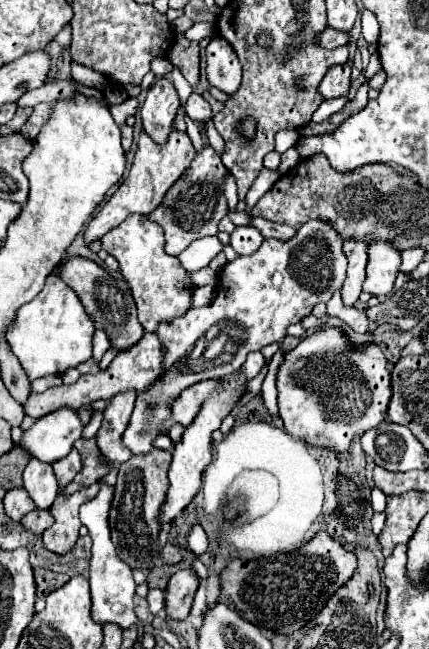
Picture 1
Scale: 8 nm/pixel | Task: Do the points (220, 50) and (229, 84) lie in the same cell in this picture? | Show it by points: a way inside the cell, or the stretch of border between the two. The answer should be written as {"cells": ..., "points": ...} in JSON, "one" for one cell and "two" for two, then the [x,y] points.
{"cells":"one","points":[[227,67]]}

